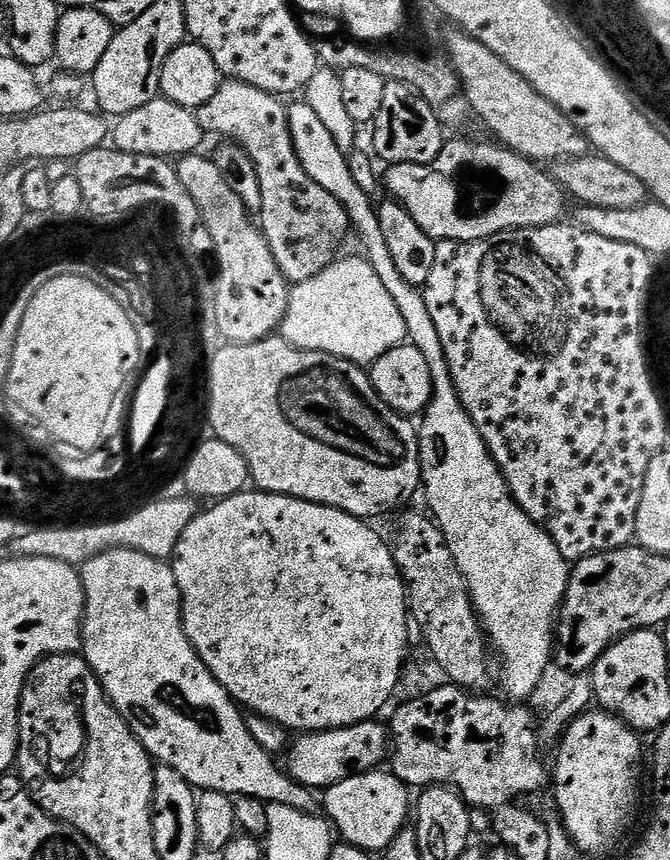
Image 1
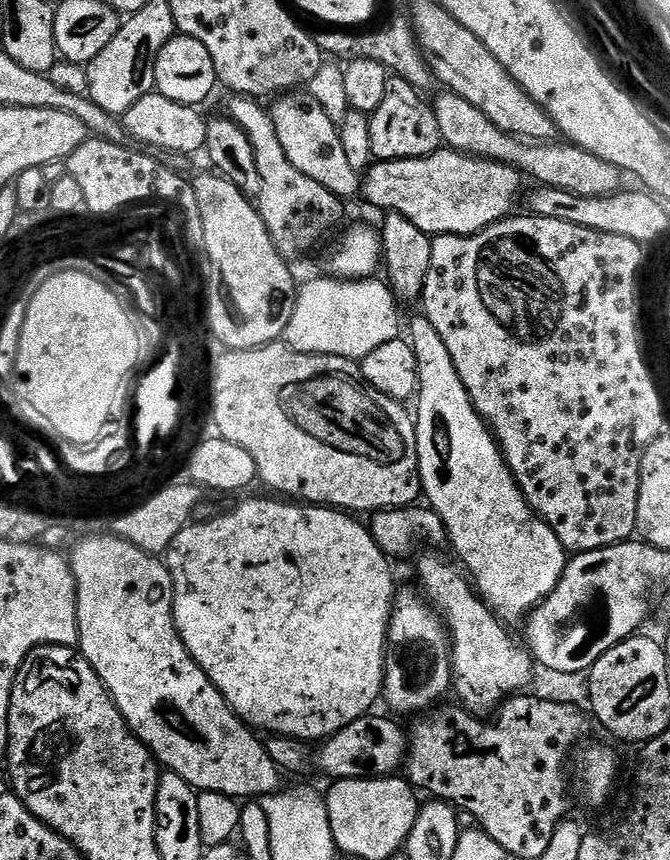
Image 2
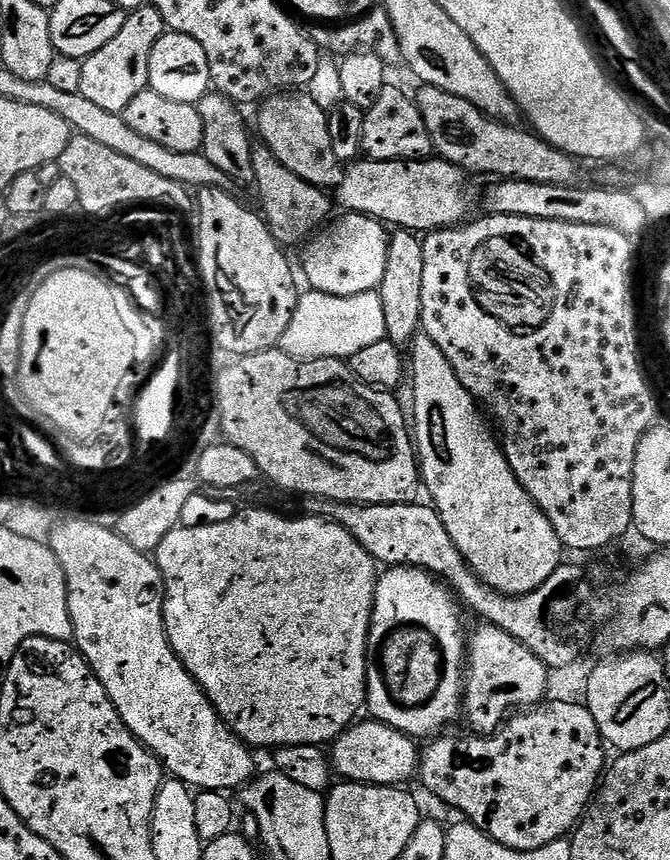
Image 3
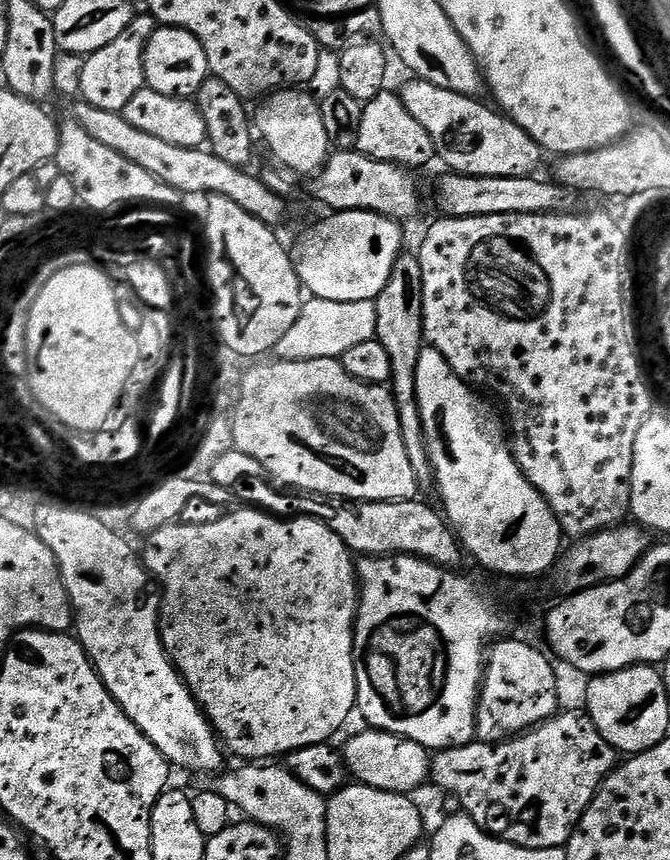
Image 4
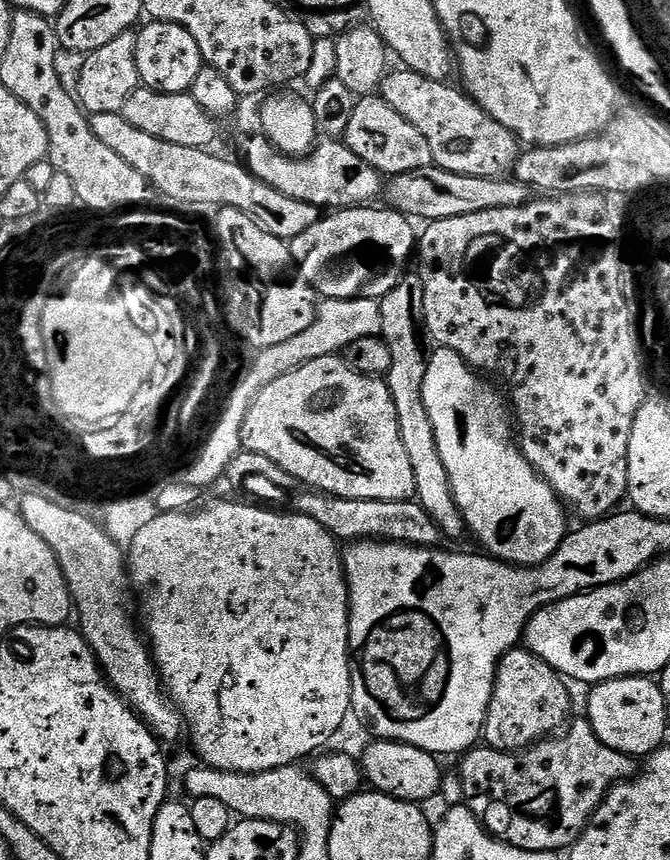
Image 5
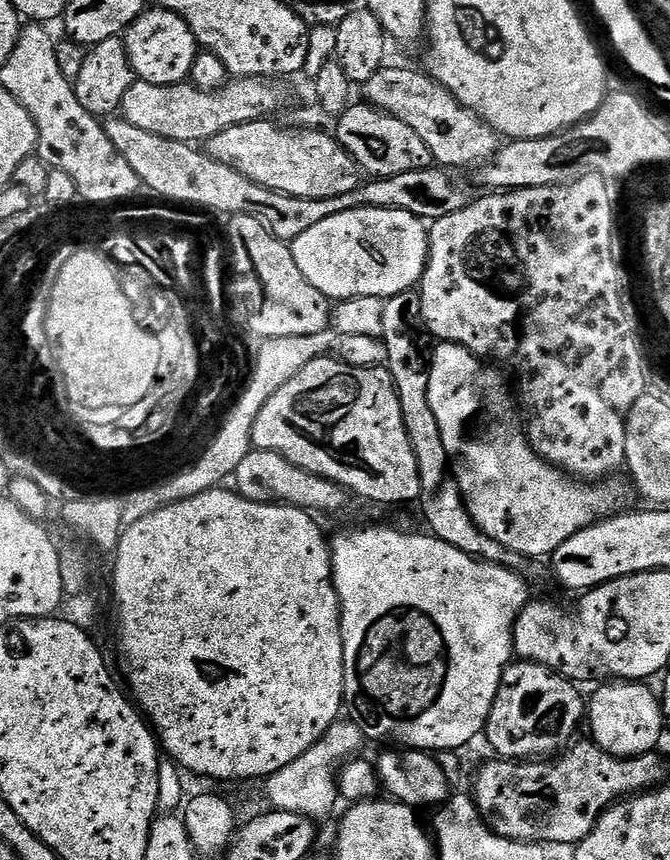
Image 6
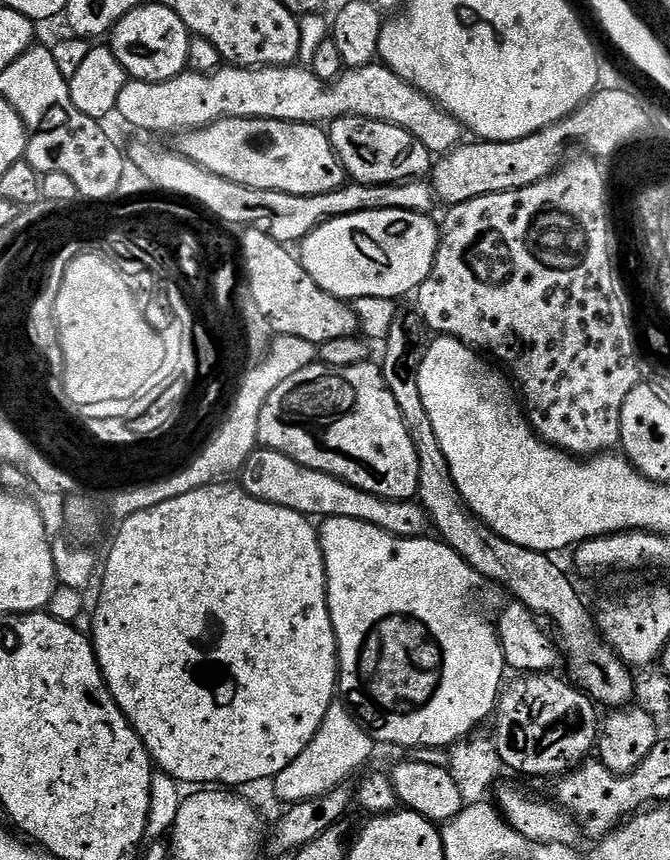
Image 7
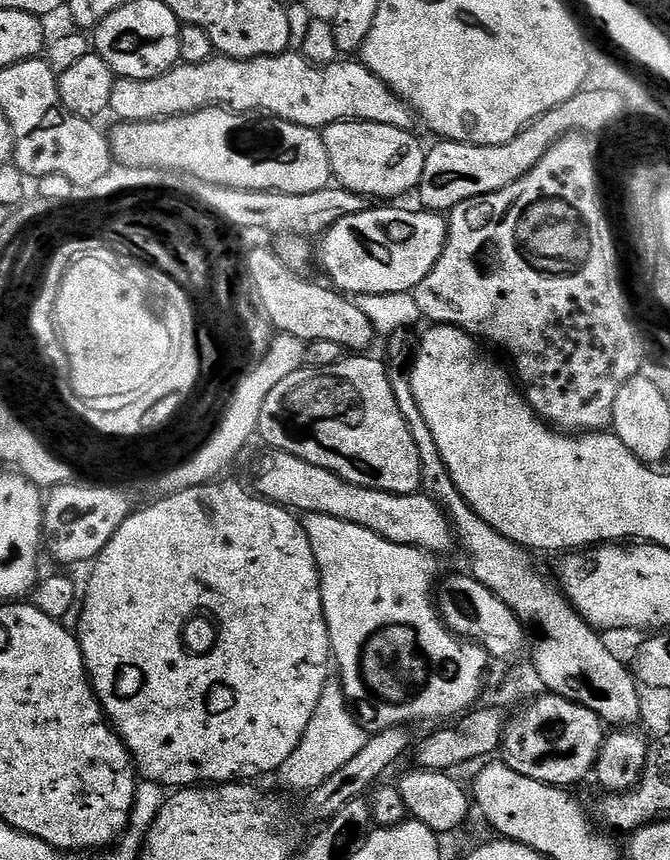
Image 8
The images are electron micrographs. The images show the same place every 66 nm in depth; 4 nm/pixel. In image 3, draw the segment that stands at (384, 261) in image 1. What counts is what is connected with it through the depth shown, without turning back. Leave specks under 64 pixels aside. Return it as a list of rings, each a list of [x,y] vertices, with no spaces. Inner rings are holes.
[[[293,90],[291,92],[277,92],[259,105],[260,117],[256,124],[260,127],[263,147],[269,148],[298,178],[310,182],[315,188],[335,190],[340,187],[344,177],[344,168],[334,154],[334,146],[330,143],[330,126],[328,113],[322,106],[314,102],[307,91]]]

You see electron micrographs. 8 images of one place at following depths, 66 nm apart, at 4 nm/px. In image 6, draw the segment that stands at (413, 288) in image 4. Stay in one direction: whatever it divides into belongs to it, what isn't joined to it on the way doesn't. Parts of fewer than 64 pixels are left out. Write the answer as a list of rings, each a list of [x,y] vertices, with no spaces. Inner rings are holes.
[[[406,291],[384,300],[380,339],[386,346],[388,355],[386,367],[392,375],[392,384],[396,388],[398,402],[402,406],[402,422],[406,426],[406,434],[410,438],[414,458],[418,462],[420,483],[418,507],[424,515],[425,522],[428,523],[427,531],[442,542],[462,550],[462,554],[470,554],[476,560],[501,564],[521,574],[527,573],[529,557],[502,546],[502,542],[494,542],[490,534],[486,534],[476,525],[470,510],[464,505],[460,483],[456,480],[448,451],[442,442],[442,430],[438,430],[438,418],[434,418],[434,410],[430,410],[428,397],[430,352],[427,347],[424,349],[424,344],[420,341],[420,332],[422,336],[424,331],[424,320],[420,316],[419,291]]]

